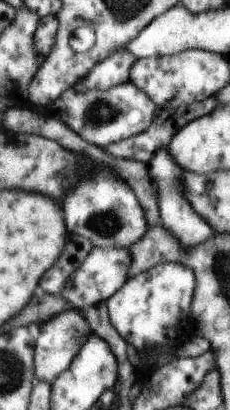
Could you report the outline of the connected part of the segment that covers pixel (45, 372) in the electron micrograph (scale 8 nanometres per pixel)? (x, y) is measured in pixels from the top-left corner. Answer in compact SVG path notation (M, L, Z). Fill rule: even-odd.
M69 308L65 312L54 316L50 321L45 322L40 328L36 350L35 374L40 381L47 381L53 384L54 380L77 356L81 346L89 336L92 330L88 326L87 319L82 312L75 308Z

